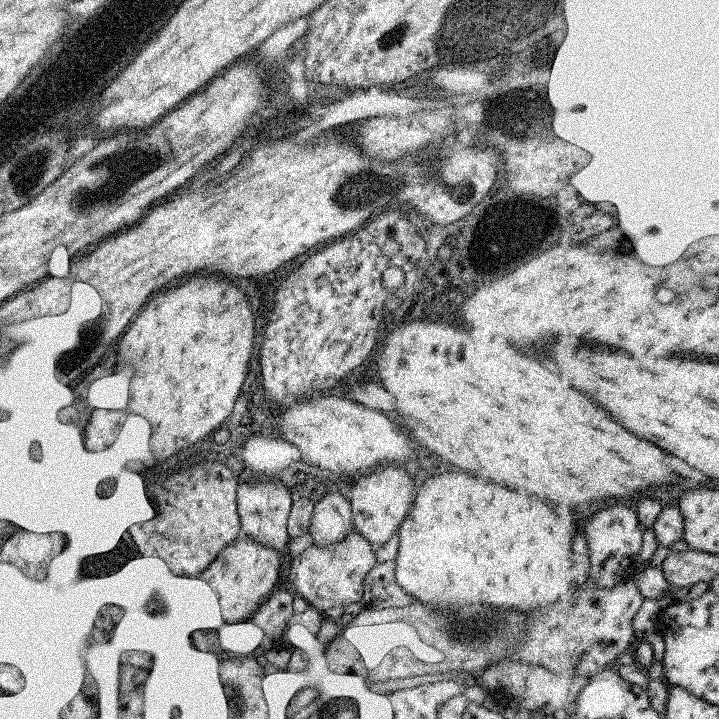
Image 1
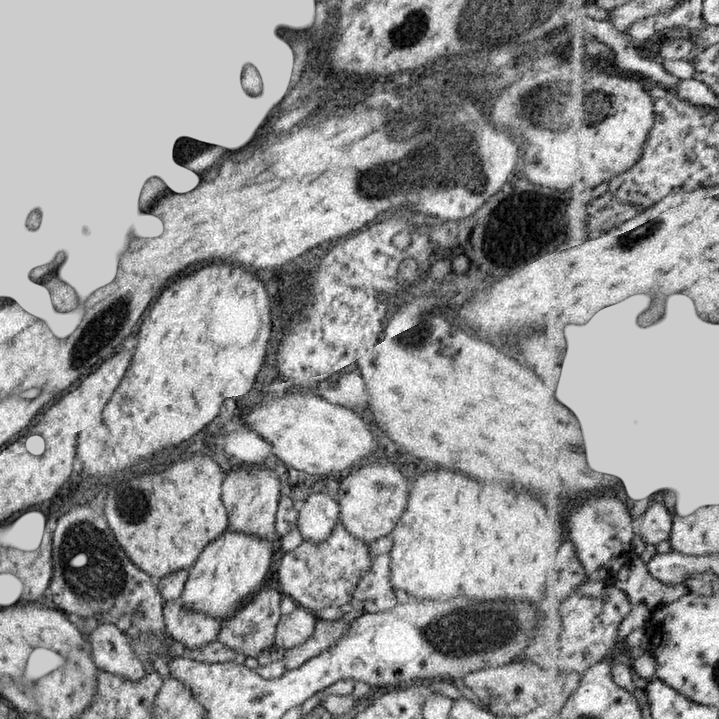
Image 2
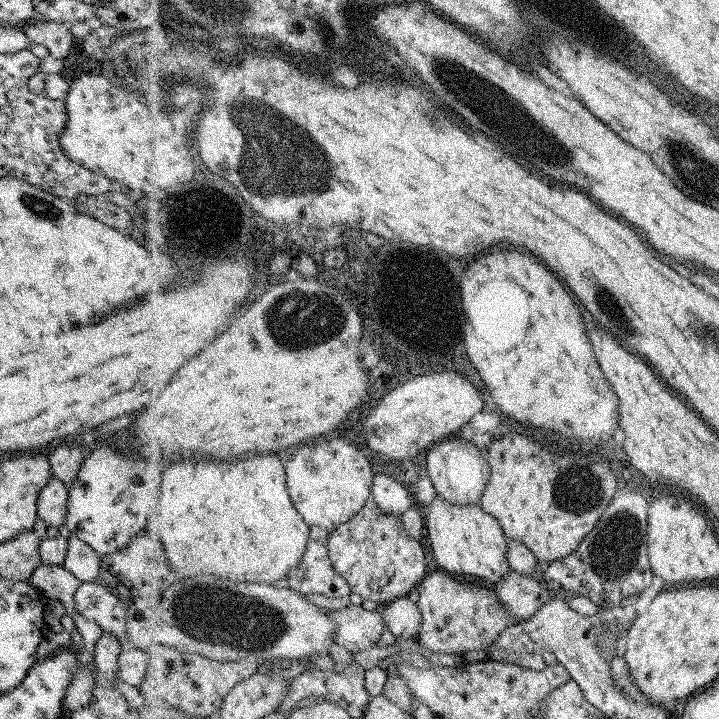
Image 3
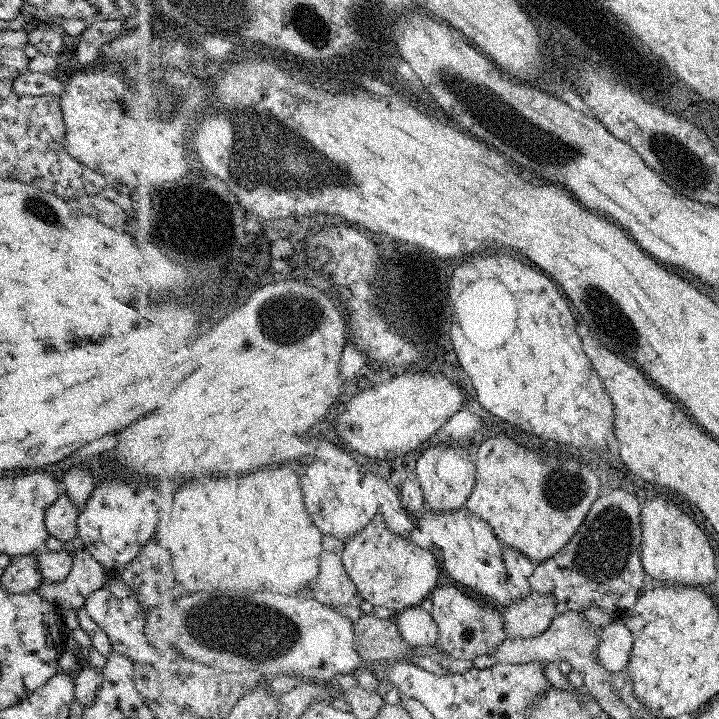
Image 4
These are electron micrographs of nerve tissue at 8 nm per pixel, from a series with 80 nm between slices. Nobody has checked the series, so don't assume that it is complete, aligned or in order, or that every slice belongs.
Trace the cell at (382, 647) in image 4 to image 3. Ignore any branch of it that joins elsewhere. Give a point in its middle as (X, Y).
(356, 629)

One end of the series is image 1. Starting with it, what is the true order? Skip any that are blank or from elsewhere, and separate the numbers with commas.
1, 2, 4, 3

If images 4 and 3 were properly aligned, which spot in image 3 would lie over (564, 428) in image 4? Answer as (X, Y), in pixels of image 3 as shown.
(575, 434)

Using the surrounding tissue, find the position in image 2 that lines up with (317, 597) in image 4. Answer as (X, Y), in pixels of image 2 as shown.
(400, 595)

